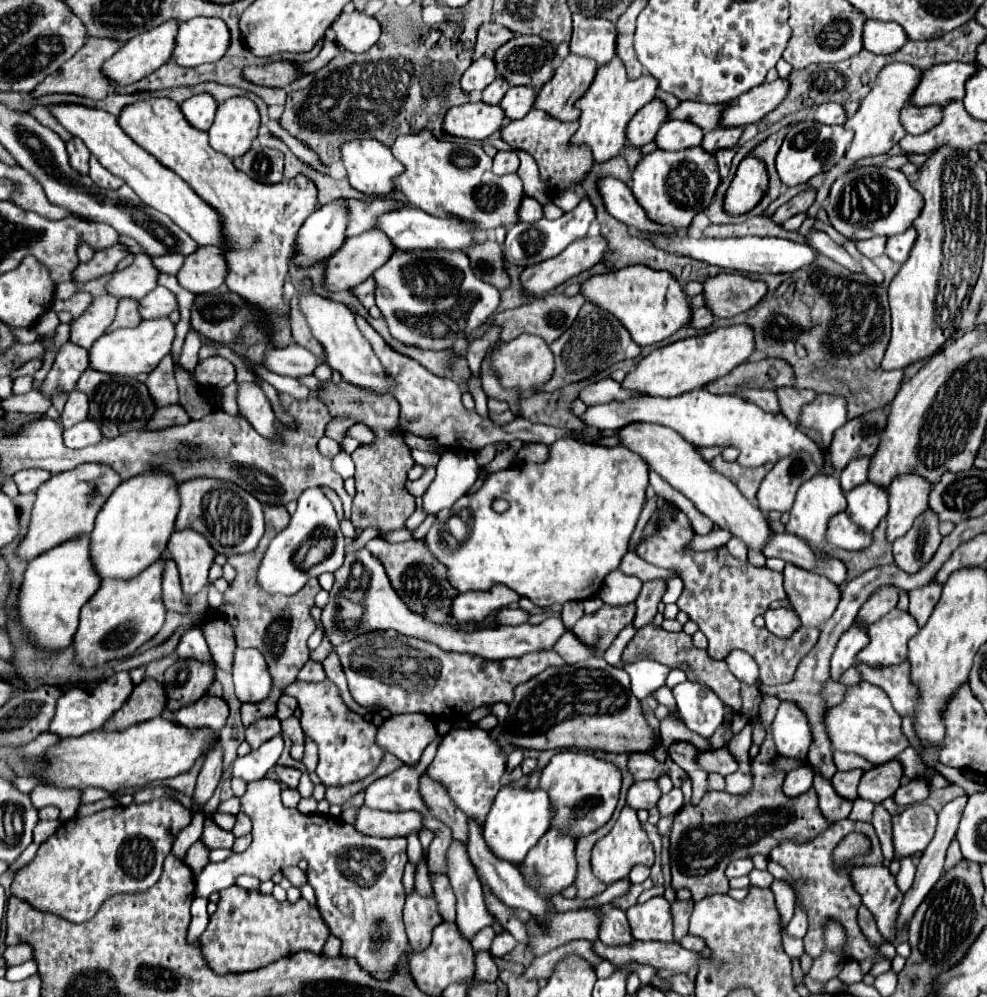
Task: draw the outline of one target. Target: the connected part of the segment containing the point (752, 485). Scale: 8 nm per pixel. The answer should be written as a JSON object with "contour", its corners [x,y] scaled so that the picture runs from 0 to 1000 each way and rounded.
{"contour":[[[730,456],[726,460],[720,462],[720,468],[728,474],[733,474],[737,480],[741,480],[749,490],[757,490],[757,501],[763,503],[765,496],[767,496],[767,490],[773,482],[773,478],[781,472],[783,464],[775,464],[775,466],[769,466],[769,468],[751,468],[747,462],[739,464],[735,462]]]}

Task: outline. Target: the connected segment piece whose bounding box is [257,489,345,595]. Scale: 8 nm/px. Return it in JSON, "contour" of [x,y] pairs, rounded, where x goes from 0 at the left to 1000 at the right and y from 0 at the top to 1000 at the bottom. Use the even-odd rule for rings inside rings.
{"contour":[[[311,490],[303,503],[301,503],[301,513],[295,519],[295,525],[291,527],[291,531],[287,531],[273,547],[264,569],[260,573],[260,587],[271,593],[271,595],[285,595],[285,597],[299,597],[301,593],[305,593],[305,589],[315,581],[315,579],[323,579],[325,575],[331,573],[341,573],[348,567],[348,559],[350,559],[350,545],[348,545],[348,535],[343,531],[343,521],[339,517],[339,511],[335,507],[335,503],[327,496],[325,490]],[[331,539],[337,549],[335,555],[331,555],[329,563],[309,569],[307,563],[313,555],[313,551],[317,551],[321,547],[323,541]]]}

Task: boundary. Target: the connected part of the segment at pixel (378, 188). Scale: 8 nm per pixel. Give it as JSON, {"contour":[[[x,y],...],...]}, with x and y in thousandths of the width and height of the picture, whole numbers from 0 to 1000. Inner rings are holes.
{"contour":[[[380,139],[350,143],[345,147],[345,159],[354,174],[354,184],[374,198],[390,198],[400,192],[398,180],[410,172],[396,149]]]}

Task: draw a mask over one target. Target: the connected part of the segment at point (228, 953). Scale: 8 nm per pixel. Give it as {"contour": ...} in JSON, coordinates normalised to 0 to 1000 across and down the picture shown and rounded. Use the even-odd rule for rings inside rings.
{"contour":[[[234,888],[222,894],[220,914],[212,920],[202,950],[210,970],[222,978],[230,978],[264,972],[299,954],[325,956],[331,940],[333,932],[321,910],[313,908],[309,902],[303,902],[301,906],[281,904],[277,898]]]}

